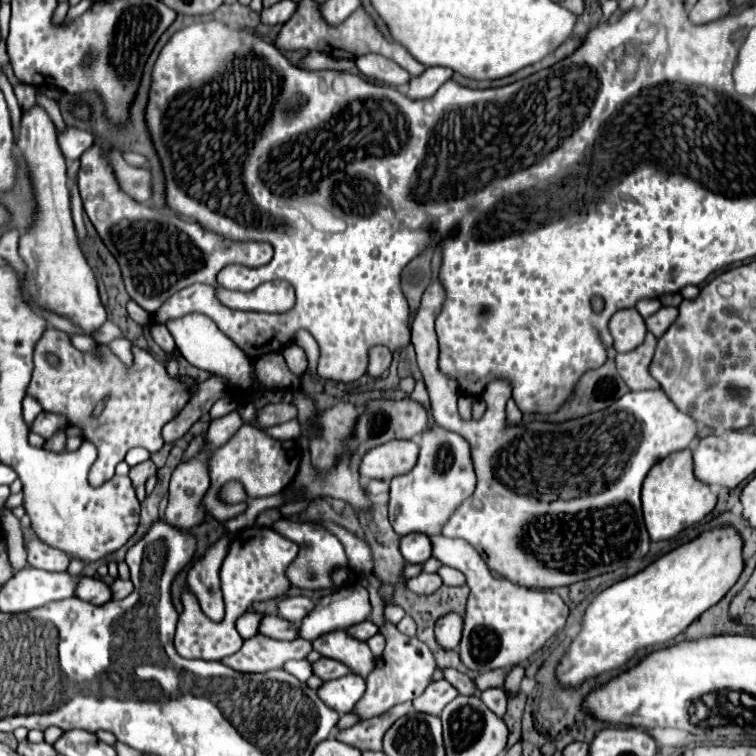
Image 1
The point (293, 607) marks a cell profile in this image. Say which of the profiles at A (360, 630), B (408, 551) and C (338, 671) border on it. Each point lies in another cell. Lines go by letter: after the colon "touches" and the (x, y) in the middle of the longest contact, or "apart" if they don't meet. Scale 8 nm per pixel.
A: apart
B: apart
C: apart

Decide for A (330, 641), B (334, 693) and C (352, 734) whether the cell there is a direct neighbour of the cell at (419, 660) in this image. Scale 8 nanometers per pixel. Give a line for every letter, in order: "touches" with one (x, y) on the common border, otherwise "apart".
A: touches (373, 667)
B: touches (362, 696)
C: touches (386, 710)

